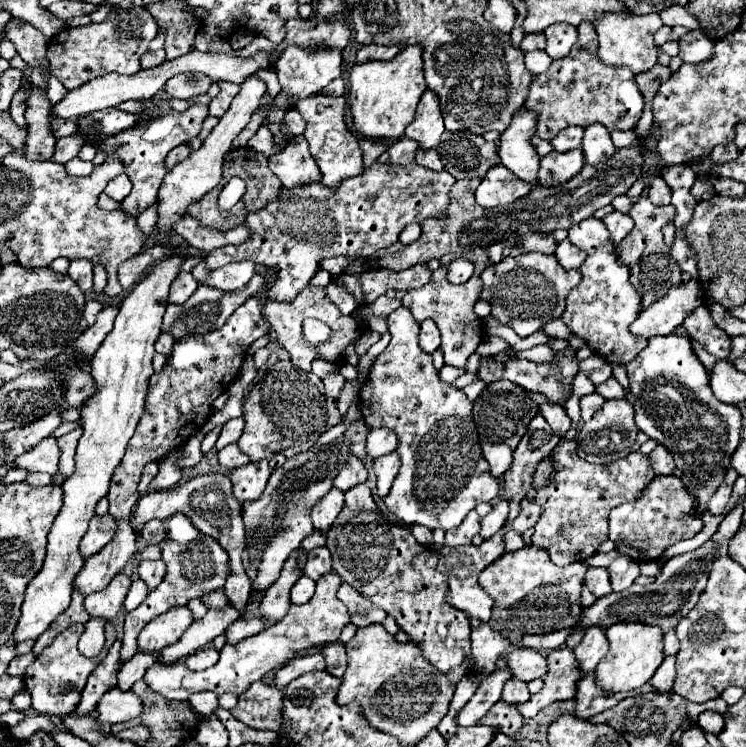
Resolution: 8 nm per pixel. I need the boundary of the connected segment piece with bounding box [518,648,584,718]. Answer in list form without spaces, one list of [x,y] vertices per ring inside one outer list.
[[[560,648],[556,652],[548,654],[548,674],[544,678],[544,688],[538,694],[532,694],[528,702],[520,704],[518,710],[524,718],[534,718],[542,708],[546,708],[552,702],[572,700],[578,688],[580,678],[584,676],[578,670],[576,656],[568,648]]]

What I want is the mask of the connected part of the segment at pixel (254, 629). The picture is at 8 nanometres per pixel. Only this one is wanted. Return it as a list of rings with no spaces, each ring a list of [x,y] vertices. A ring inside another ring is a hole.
[[[258,616],[252,618],[240,618],[236,620],[236,624],[232,624],[232,628],[228,628],[226,636],[228,636],[228,644],[236,644],[248,636],[256,636],[258,632],[262,632],[266,628],[266,622]]]

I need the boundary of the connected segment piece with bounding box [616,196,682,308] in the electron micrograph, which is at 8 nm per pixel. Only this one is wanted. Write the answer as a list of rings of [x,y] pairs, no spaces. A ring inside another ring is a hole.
[[[640,196],[630,212],[634,220],[632,232],[616,246],[618,258],[630,266],[630,282],[636,286],[638,292],[642,292],[642,306],[648,308],[654,304],[664,292],[668,292],[670,286],[676,286],[682,282],[680,274],[682,270],[676,266],[676,262],[670,258],[670,248],[662,240],[662,226],[674,220],[674,206],[654,206],[648,196]]]

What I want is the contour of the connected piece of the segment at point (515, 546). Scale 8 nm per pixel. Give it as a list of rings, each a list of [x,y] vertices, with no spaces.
[[[510,526],[506,528],[506,550],[520,550],[524,548],[524,540],[522,540],[522,534],[518,534],[516,530],[512,530]]]

